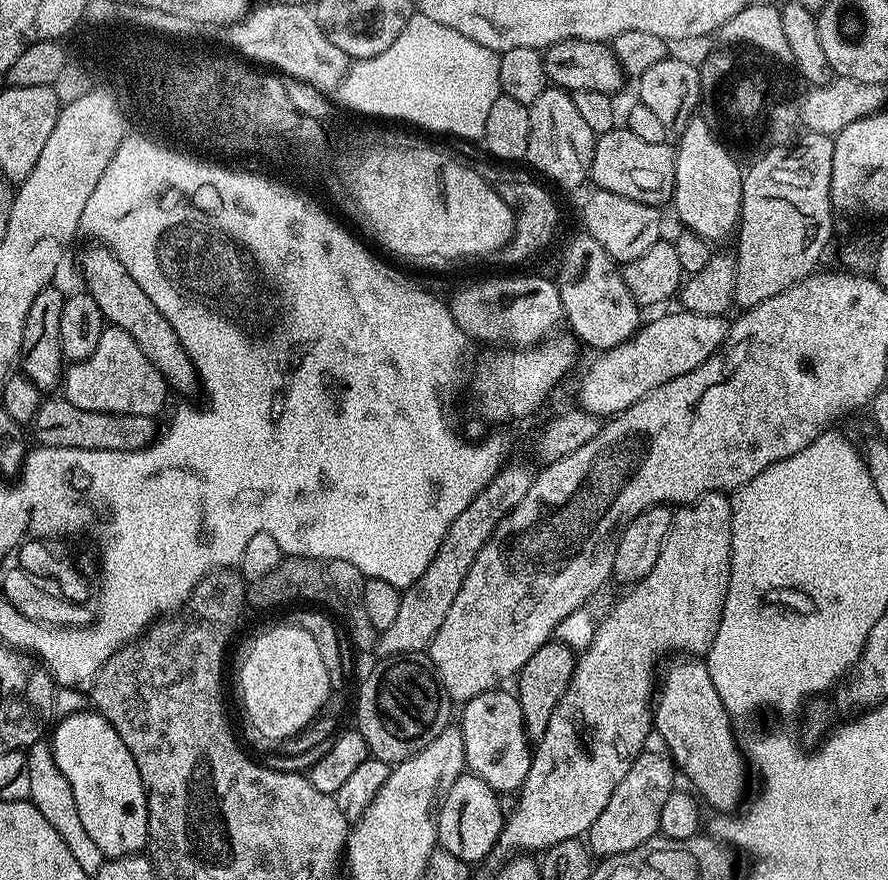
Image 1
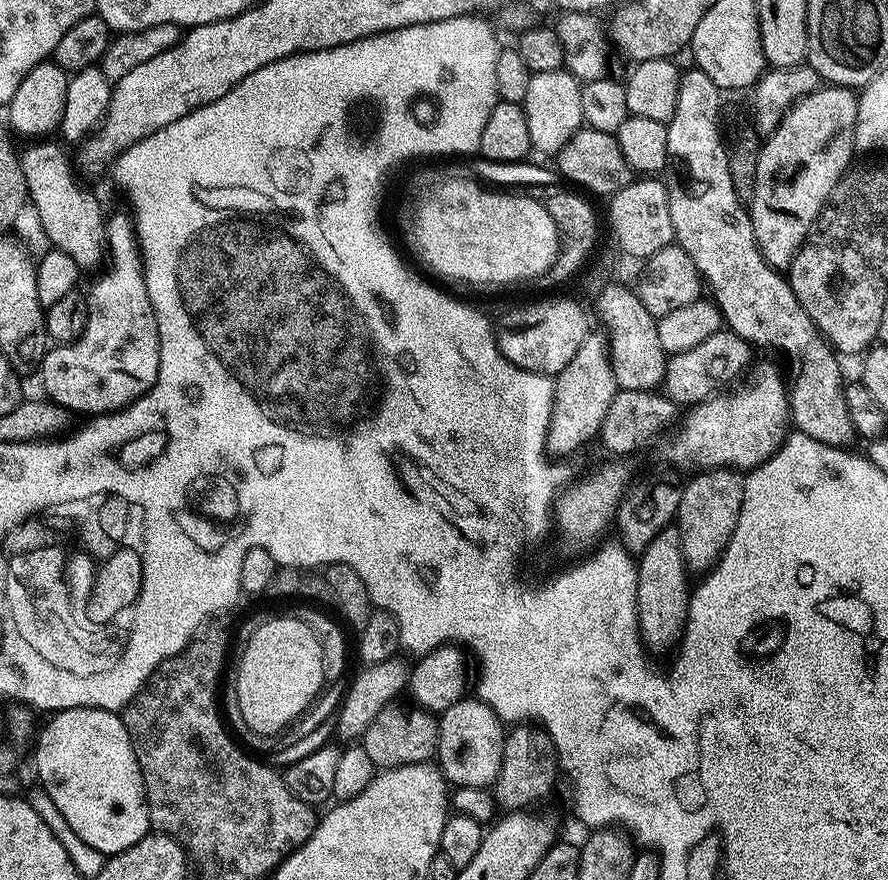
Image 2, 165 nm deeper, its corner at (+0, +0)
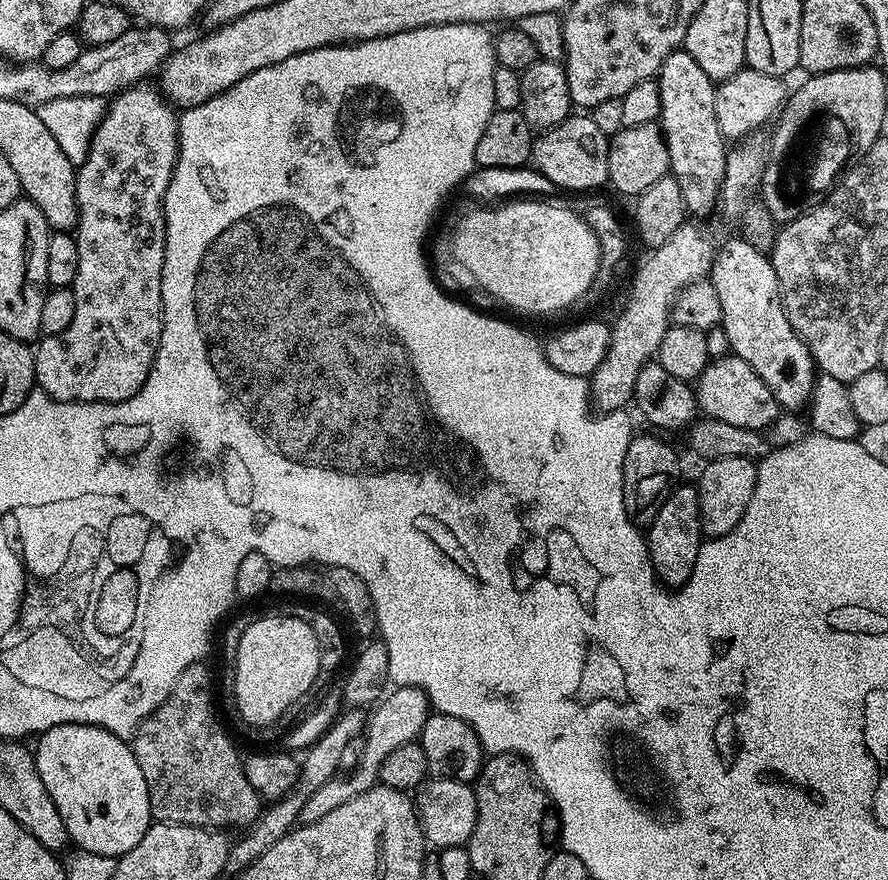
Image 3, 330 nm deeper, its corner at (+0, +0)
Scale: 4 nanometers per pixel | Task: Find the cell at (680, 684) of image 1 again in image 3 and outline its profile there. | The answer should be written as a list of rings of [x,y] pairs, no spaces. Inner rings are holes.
[[[681,483],[662,502],[662,510],[658,510],[658,518],[647,525],[646,539],[648,541],[648,557],[656,572],[656,579],[661,584],[675,590],[685,584],[698,562],[698,550],[702,543],[700,527],[700,503],[693,485]]]

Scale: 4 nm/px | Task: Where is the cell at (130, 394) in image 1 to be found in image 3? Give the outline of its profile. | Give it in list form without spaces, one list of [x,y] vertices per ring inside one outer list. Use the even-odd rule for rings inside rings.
[[[141,82],[117,92],[107,101],[104,116],[100,125],[92,135],[90,150],[86,158],[76,168],[76,201],[78,202],[78,222],[74,229],[76,245],[78,246],[78,274],[70,285],[74,294],[74,318],[70,326],[62,330],[57,336],[44,336],[35,345],[36,358],[36,384],[39,391],[45,392],[56,400],[65,400],[71,404],[117,404],[134,394],[142,387],[152,369],[152,363],[156,357],[156,351],[160,345],[162,334],[162,322],[164,321],[164,307],[162,306],[162,262],[166,250],[166,222],[164,221],[164,199],[166,190],[170,186],[172,171],[176,165],[176,159],[180,153],[180,122],[178,112],[173,105],[164,99],[159,87],[151,83]]]

